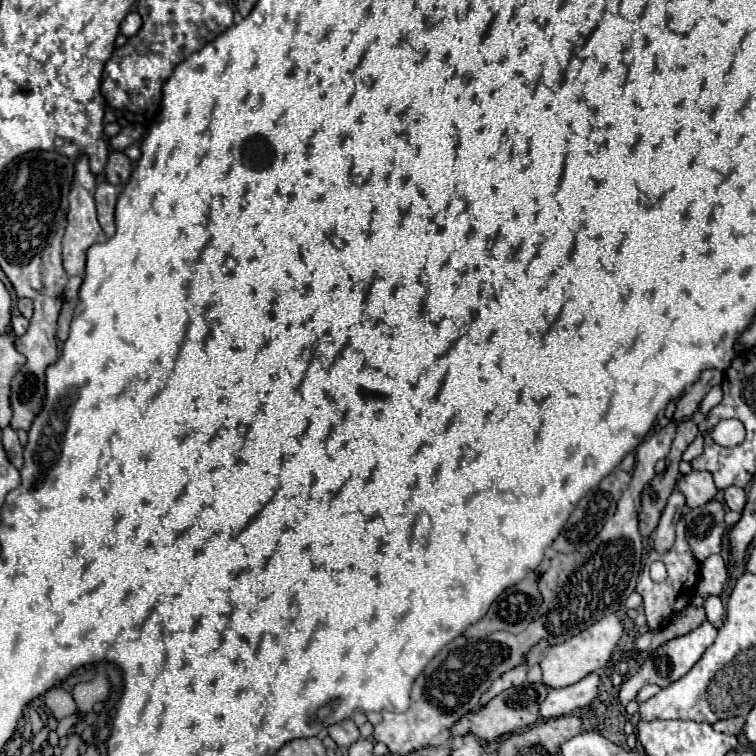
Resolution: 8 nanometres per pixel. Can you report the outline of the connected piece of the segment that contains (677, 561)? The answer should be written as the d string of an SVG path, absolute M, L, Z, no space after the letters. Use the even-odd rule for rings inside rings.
M680 519L676 523L676 543L674 547L668 551L668 553L656 553L652 551L648 555L648 561L644 563L642 571L640 571L640 581L638 581L638 587L636 591L644 597L644 611L646 611L646 619L648 619L648 627L650 631L656 629L656 627L662 627L666 625L670 619L674 619L684 607L688 607L690 603L690 597L692 593L696 593L696 585L698 585L698 577L700 577L700 563L696 561L696 557L692 555L692 547L688 545L686 541L686 535L684 535L684 519ZM652 561L662 561L668 569L668 579L664 583L654 583L648 575L648 567Z

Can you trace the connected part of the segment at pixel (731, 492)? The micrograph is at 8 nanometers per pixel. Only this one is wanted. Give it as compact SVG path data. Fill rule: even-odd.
M728 487L728 489L724 491L724 499L726 499L726 505L728 505L732 511L742 513L742 509L744 509L744 505L746 505L746 493L744 493L744 489L740 489L740 487Z

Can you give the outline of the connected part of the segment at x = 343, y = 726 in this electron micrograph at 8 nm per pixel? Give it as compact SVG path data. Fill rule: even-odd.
M346 719L342 723L336 723L336 725L328 727L328 735L340 747L350 747L352 743L356 743L356 739L360 739L360 731L358 731L358 727L354 725L352 719Z

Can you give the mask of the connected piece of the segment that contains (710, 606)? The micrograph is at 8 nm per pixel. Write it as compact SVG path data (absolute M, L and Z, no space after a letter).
M710 597L710 599L706 599L704 609L706 609L708 621L710 621L716 629L720 629L722 623L724 623L724 607L722 607L720 597Z

